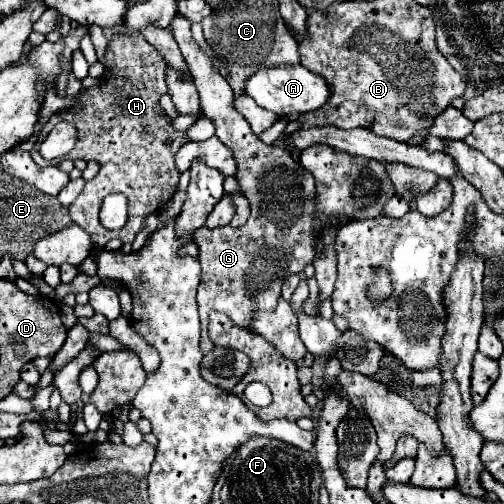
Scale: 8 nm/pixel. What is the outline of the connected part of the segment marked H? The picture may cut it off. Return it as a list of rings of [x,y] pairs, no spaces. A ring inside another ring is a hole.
[[[116,34],[108,42],[104,68],[102,82],[82,90],[76,104],[62,114],[62,120],[74,122],[78,128],[78,142],[68,158],[96,160],[102,164],[98,176],[86,182],[80,198],[70,204],[70,218],[92,236],[94,246],[104,246],[112,238],[130,244],[134,242],[136,234],[144,228],[146,216],[160,212],[178,190],[180,172],[174,164],[174,154],[180,144],[190,142],[186,132],[172,126],[172,118],[166,116],[158,102],[160,96],[166,94],[166,64],[152,44],[142,36]],[[168,138],[172,140],[172,146],[166,146]],[[116,192],[128,198],[128,222],[120,230],[106,230],[98,220],[98,212],[102,200]]]

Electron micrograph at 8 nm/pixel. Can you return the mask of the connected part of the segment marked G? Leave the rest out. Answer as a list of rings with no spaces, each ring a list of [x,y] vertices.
[[[174,16],[170,32],[180,46],[180,52],[184,52],[184,60],[198,88],[204,114],[214,120],[216,136],[234,150],[238,162],[236,180],[244,188],[244,196],[250,200],[252,208],[248,222],[240,228],[200,228],[194,234],[192,240],[200,248],[202,262],[198,308],[214,308],[228,314],[230,320],[234,320],[238,326],[250,328],[252,312],[274,310],[284,278],[298,274],[314,260],[314,180],[298,162],[292,160],[288,150],[268,146],[252,134],[246,118],[232,106],[234,94],[226,78],[194,42],[190,22],[184,20],[184,16]]]

